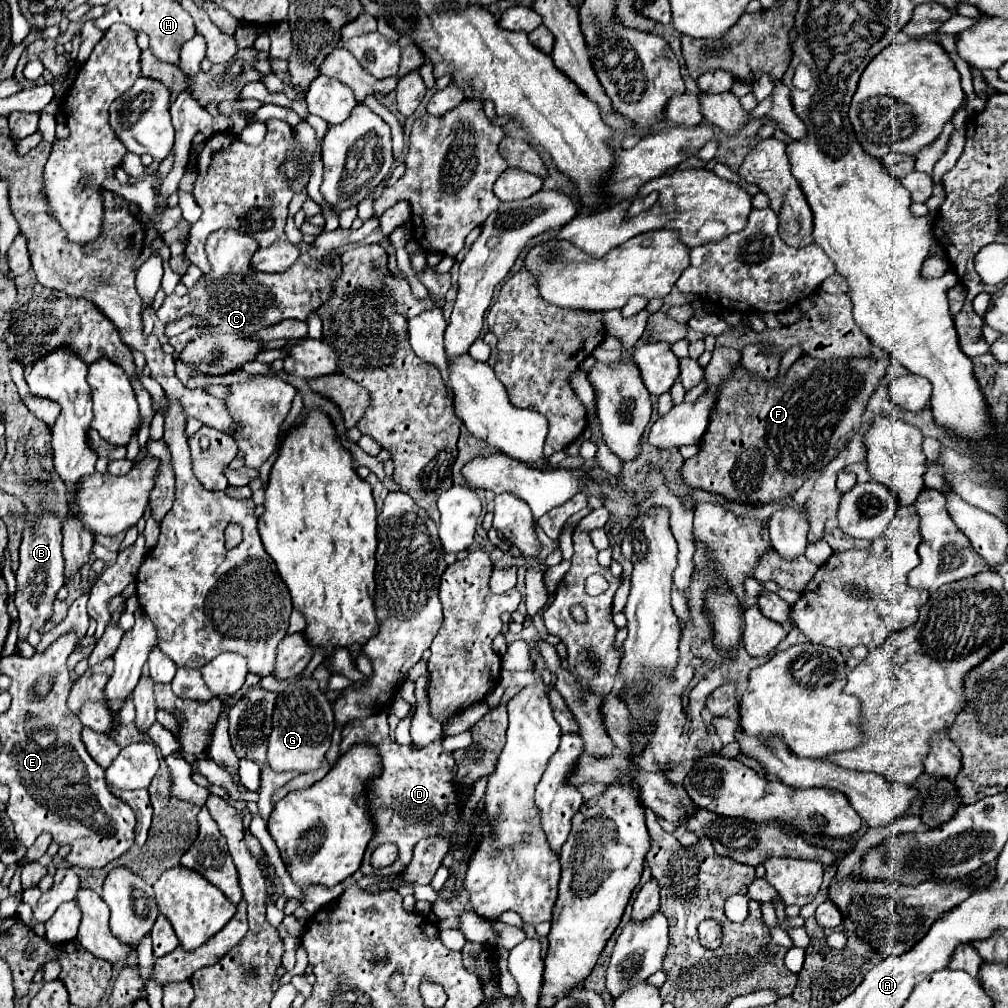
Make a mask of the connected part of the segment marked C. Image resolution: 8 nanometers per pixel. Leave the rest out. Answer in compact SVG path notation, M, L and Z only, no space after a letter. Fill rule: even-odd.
M368 219L358 231L322 231L312 247L302 253L296 263L284 273L254 271L250 259L258 249L256 239L252 239L248 233L242 235L232 227L218 229L206 241L206 255L212 267L208 277L198 279L184 297L178 297L174 293L168 295L156 315L162 323L172 323L188 315L204 319L204 327L208 327L210 333L204 333L202 337L198 337L198 343L192 343L192 355L186 357L184 363L198 365L198 375L236 373L248 361L254 361L262 351L262 343L256 339L256 331L276 325L282 319L306 321L308 315L332 295L332 283L340 277L342 271L338 251L358 239L364 239L376 227L378 219Z

